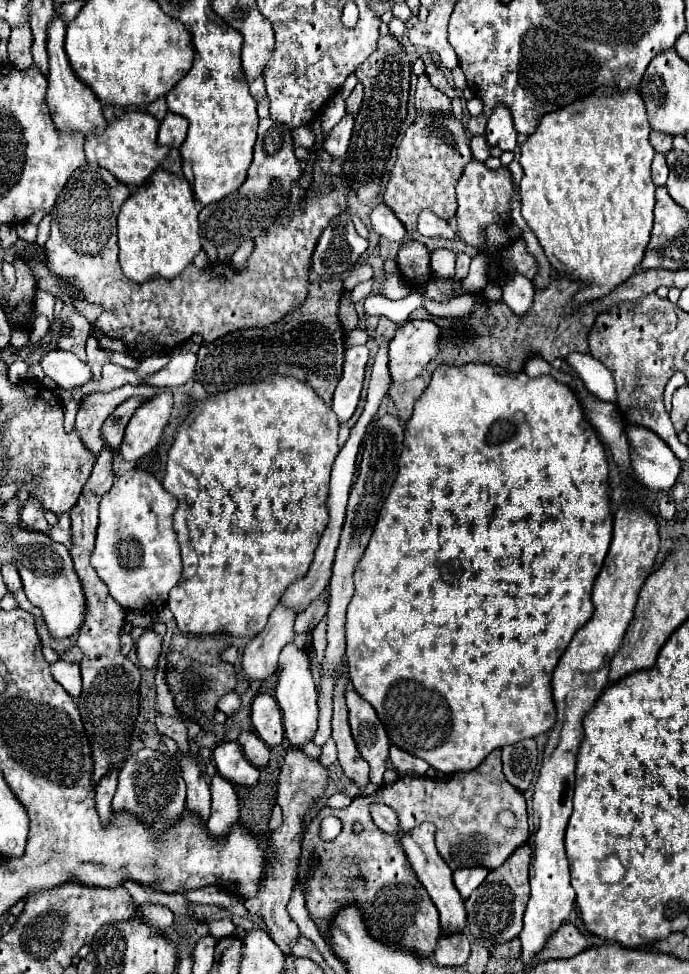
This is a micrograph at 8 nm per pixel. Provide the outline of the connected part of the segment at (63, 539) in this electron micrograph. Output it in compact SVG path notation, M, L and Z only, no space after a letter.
M67 514L59 516L59 522L49 530L49 536L53 538L53 542L65 544L67 548L71 546L71 522L69 522Z

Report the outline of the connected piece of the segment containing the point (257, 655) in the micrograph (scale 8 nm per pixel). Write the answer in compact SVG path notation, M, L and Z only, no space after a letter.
M277 606L273 614L269 616L267 626L247 642L243 650L243 676L249 682L255 680L265 680L277 670L277 658L287 642L295 642L299 648L307 646L307 636L297 636L293 632L293 622L295 622L295 612Z

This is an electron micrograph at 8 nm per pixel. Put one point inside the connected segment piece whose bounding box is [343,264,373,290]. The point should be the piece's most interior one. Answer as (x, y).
(364, 272)

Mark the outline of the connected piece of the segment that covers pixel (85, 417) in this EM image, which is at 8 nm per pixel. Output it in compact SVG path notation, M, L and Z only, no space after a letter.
M125 384L121 388L115 388L111 392L95 392L85 396L85 402L81 402L81 408L77 412L77 422L75 428L79 430L83 442L89 446L89 450L97 456L103 448L103 440L101 440L101 426L107 420L107 416L127 398L153 398L155 394L159 394L159 388L149 386L149 384L141 384L141 386L131 386Z

